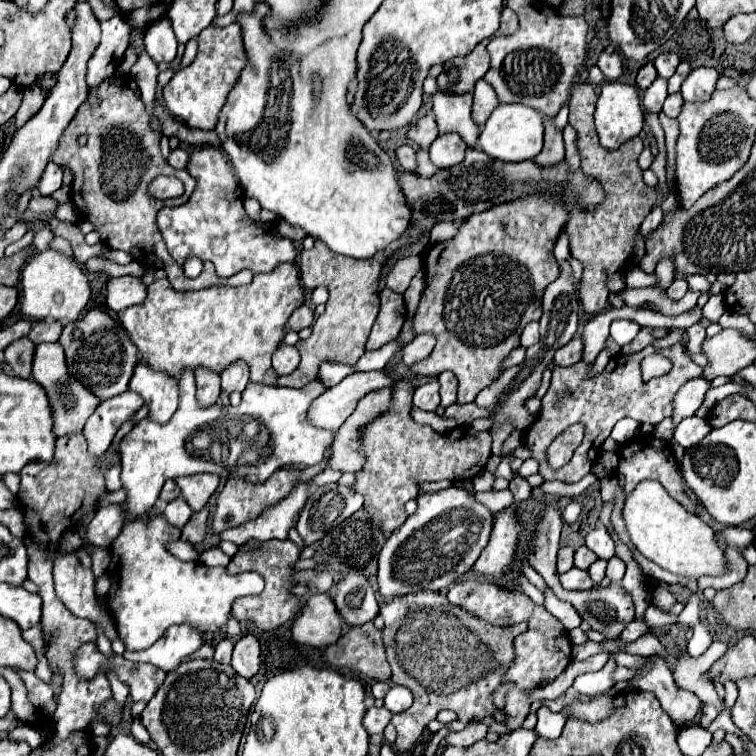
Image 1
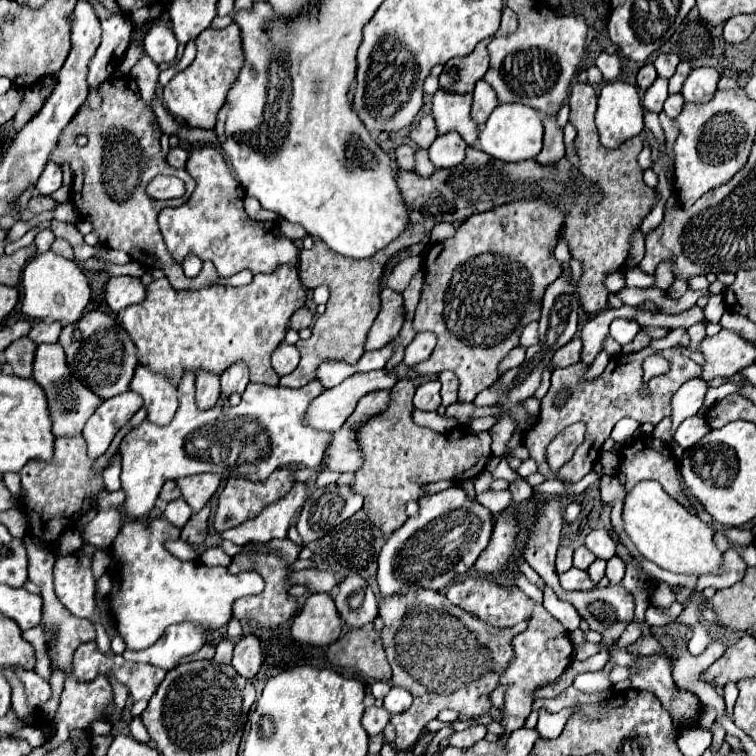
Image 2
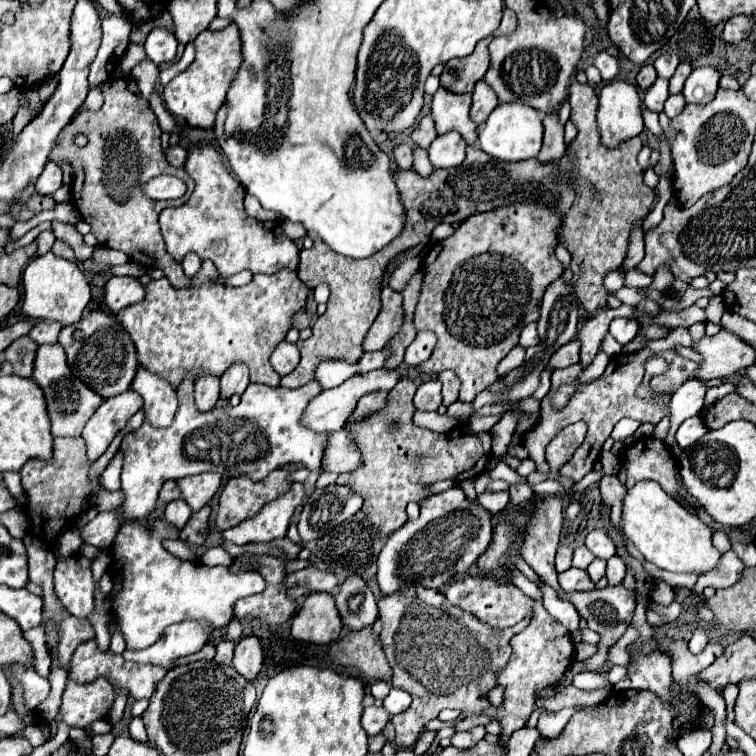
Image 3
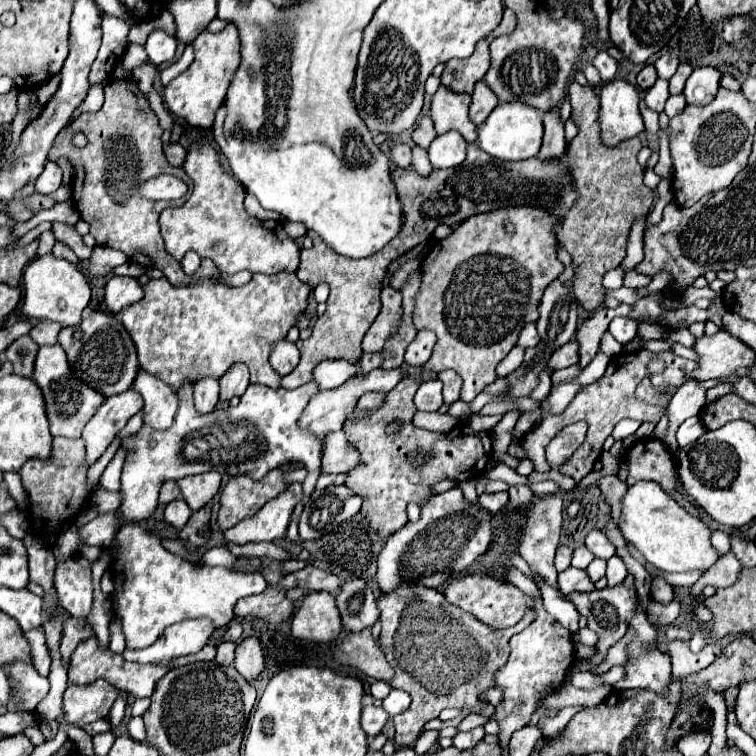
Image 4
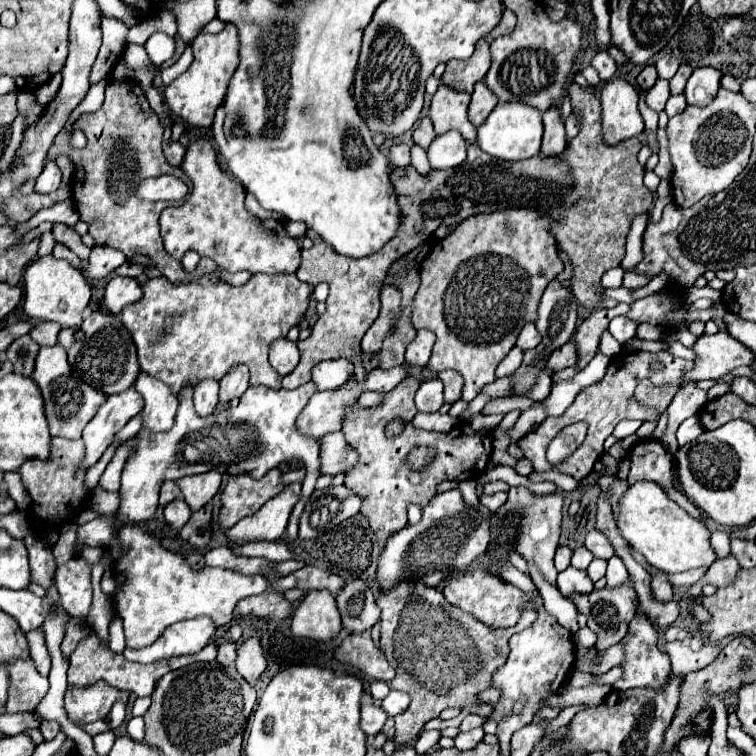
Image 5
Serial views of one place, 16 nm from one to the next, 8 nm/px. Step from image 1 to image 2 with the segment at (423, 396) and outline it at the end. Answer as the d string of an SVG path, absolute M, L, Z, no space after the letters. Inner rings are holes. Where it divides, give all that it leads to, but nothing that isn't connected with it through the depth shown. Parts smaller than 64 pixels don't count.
M430 380L418 386L413 397L413 404L418 410L436 410L440 406L440 382Z

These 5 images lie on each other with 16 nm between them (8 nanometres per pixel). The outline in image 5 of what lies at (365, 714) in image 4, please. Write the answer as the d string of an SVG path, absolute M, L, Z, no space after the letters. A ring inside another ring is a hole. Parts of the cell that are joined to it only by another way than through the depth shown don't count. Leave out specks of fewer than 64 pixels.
M362 704L360 708L360 728L366 732L366 736L376 736L384 722L388 720L388 714L382 712L382 708L374 704Z

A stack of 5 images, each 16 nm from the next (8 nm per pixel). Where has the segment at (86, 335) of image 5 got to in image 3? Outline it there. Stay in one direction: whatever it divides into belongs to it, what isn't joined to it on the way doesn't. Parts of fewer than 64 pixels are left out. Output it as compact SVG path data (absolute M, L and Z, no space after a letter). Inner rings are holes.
M92 310L78 324L62 328L58 342L66 350L68 366L72 374L80 378L84 384L88 384L102 398L122 394L130 388L138 368L136 348L132 344L132 338L124 330L124 326L116 320L116 316L106 314L102 310Z

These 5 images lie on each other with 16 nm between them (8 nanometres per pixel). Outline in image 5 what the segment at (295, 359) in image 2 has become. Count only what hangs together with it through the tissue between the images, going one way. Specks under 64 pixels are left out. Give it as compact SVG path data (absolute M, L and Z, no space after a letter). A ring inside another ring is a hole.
M280 338L270 344L270 366L280 374L286 376L298 366L300 354L296 348L296 342L290 342L288 338Z

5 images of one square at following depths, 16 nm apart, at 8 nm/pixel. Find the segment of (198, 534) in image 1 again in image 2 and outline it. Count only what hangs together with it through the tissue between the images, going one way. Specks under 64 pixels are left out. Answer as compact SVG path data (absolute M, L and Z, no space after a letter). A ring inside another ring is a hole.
M204 506L200 512L194 512L192 518L188 520L188 524L182 528L180 532L180 540L198 546L204 542L206 534L208 534L208 516L210 516L210 508Z

